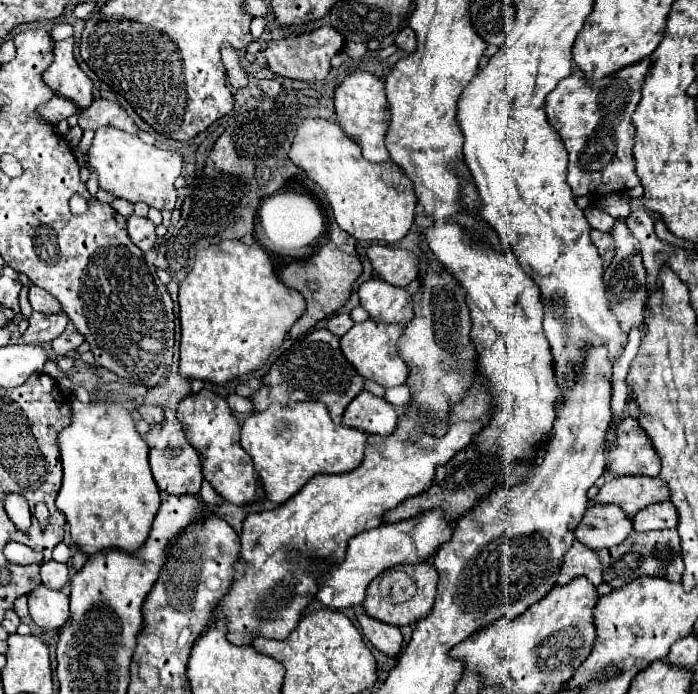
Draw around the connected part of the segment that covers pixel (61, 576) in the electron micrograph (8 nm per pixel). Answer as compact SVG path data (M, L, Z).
M48 561L42 563L40 575L42 575L42 583L52 587L52 589L62 589L68 583L68 565L66 563L58 563L58 561Z

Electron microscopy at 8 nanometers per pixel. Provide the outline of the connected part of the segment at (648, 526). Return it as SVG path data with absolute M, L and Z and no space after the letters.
M670 501L650 505L632 519L632 525L636 531L676 529L676 523L678 523L678 515L676 515L676 509L672 507Z

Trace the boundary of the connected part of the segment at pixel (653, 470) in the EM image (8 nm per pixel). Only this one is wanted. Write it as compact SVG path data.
M624 417L618 423L616 441L612 441L608 447L608 471L612 475L648 475L648 477L656 477L660 473L660 455L656 455L652 439L648 439L646 431L636 423L636 417Z

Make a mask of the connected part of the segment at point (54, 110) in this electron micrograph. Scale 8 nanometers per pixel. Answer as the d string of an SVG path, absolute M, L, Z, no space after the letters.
M54 95L44 107L40 107L40 117L52 125L68 119L70 115L80 113L80 107L76 107L76 103L72 103L70 99L64 99L62 95Z

